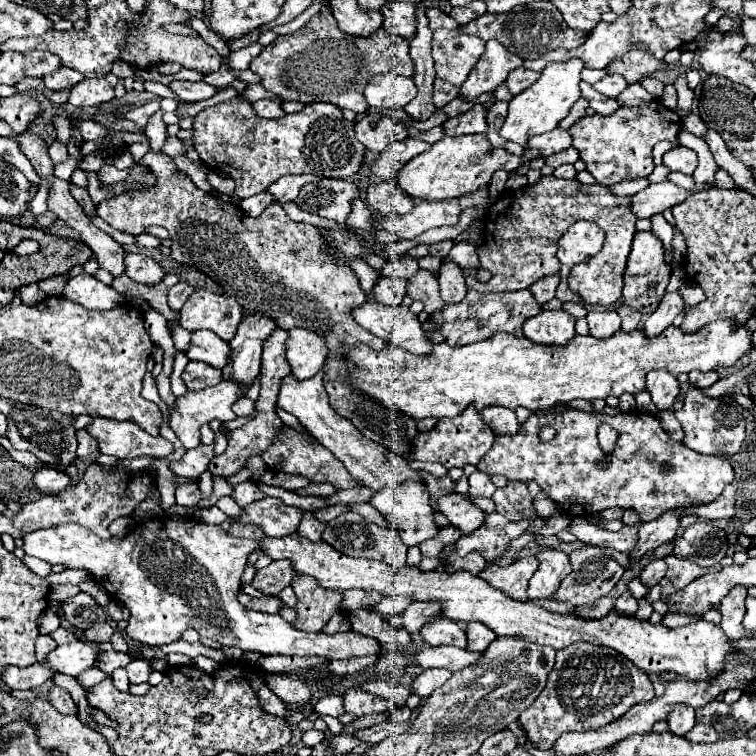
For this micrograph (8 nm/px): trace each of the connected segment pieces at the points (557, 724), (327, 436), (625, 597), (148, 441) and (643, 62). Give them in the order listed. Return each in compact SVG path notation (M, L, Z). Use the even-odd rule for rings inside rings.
M576 643L556 651L556 663L548 685L536 701L522 711L520 725L538 749L550 749L564 731L590 731L622 717L632 705L650 701L654 687L650 677L632 661L602 645Z
M324 369L318 371L314 377L304 379L304 381L298 381L298 379L288 375L282 381L282 393L278 395L278 407L292 413L292 415L296 415L296 419L306 427L306 431L310 431L310 435L316 437L320 445L330 449L334 453L334 457L344 463L344 467L350 471L352 477L356 477L362 485L370 487L372 491L378 491L382 487L398 485L402 481L410 479L410 477L422 475L422 479L424 479L424 483L428 485L428 491L430 491L432 507L436 505L434 501L438 497L448 495L454 489L454 483L448 475L442 477L442 479L436 479L434 475L430 475L426 471L412 471L412 469L408 469L406 459L400 457L398 461L392 461L390 453L382 445L376 445L374 441L368 441L364 435L360 435L358 429L346 417L340 417L340 413L336 413L332 409L332 405L328 401L328 393L326 393L324 383L322 383L322 375L324 375Z
M624 591L624 593L616 599L614 609L618 609L620 613L634 613L634 611L638 609L638 601L636 601L636 597L634 597L630 591Z
M92 417L92 423L86 427L86 431L98 439L100 453L120 459L132 459L140 455L168 457L174 451L172 443L160 435L152 437L150 433L144 433L144 429L138 429L138 425L132 425L132 421L108 421L106 417Z
M632 45L632 49L624 57L610 63L608 73L618 73L632 85L642 77L648 77L650 73L662 71L662 69L664 69L664 63L654 59L646 47Z

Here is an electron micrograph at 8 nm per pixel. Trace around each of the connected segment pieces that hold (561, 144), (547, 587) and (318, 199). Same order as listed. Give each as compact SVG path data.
M554 129L544 135L536 135L536 137L532 137L532 141L528 141L528 149L538 149L540 157L560 153L560 151L568 149L570 145L572 145L572 137L568 131L562 131L562 129Z
M538 549L538 571L532 575L532 583L528 583L530 599L548 599L560 585L560 581L572 571L568 555L556 549Z
M320 179L318 183L306 183L300 189L296 203L310 213L344 225L352 213L352 199L356 197L360 197L356 183L344 179Z

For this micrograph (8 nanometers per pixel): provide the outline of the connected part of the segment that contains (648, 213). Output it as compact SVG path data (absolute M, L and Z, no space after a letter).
M668 181L648 185L646 189L632 195L630 211L636 215L636 219L650 219L652 215L662 213L664 209L668 209L676 203L682 203L688 197L688 193L692 193L692 191L676 187Z

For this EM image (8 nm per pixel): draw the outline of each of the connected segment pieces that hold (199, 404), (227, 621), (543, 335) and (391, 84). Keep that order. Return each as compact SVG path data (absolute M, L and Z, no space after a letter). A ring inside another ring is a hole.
M220 381L218 385L208 387L204 391L196 391L196 393L188 391L186 395L178 397L172 407L168 407L170 409L170 417L168 417L170 427L178 435L178 439L182 441L182 445L186 449L194 449L196 445L200 445L200 427L202 425L206 425L206 423L210 423L214 419L218 419L218 421L236 419L236 417L230 417L230 409L238 401L240 395L242 395L242 389L234 381Z
M160 515L150 521L138 523L134 531L130 531L124 539L116 539L116 537L100 539L92 531L80 525L68 523L68 525L58 525L50 529L38 529L24 535L22 549L26 551L26 555L38 557L50 565L60 563L66 569L88 571L116 601L128 607L130 619L128 619L126 635L144 645L174 643L182 637L184 631L194 629L200 633L200 637L208 637L220 643L222 647L238 647L242 651L256 651L260 655L320 655L332 661L332 659L350 659L350 657L366 657L366 655L382 653L384 647L376 639L366 637L362 633L354 633L354 631L334 633L334 635L328 635L324 631L304 633L302 629L296 629L292 623L284 621L280 615L244 609L236 599L240 593L240 579L248 563L248 555L256 551L256 545L260 545L260 541L232 537L228 533L232 523L236 523L236 517L228 517L222 525L208 525L194 517L182 519L182 517Z
M540 311L536 317L524 323L524 337L542 345L568 345L576 335L576 317L566 311Z
M390 71L372 77L364 95L368 105L374 109L402 109L416 97L416 85L412 79Z

